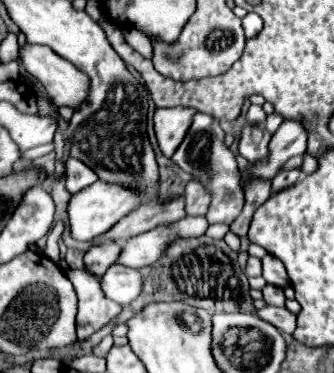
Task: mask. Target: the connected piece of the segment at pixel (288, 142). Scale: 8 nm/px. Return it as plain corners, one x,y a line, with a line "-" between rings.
296,119
282,121
278,131
272,135
268,149
272,151
272,159
268,159
268,163
248,165
242,173
244,175
250,173
250,175
256,175
260,179
272,179
290,157
302,155
306,151
306,129
304,129
304,125

